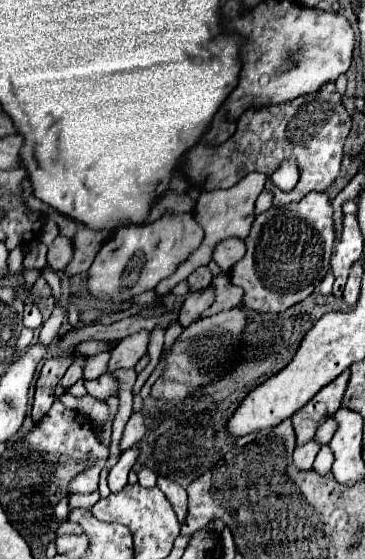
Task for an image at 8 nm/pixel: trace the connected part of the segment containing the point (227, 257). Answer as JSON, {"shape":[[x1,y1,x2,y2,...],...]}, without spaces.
{"shape":[[240,238,224,240,224,242,220,242,220,244,216,246,216,250,214,250,214,262,216,262,224,272,228,272,228,270,232,270,232,266,244,256,244,250,246,250,244,240,240,240]]}

